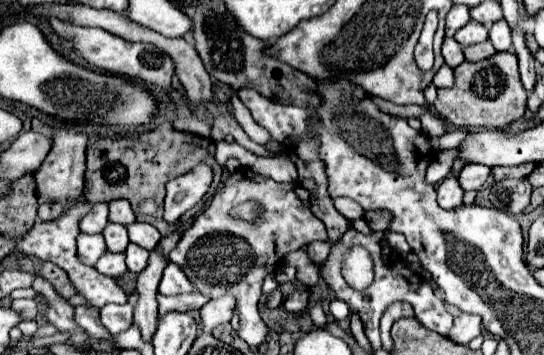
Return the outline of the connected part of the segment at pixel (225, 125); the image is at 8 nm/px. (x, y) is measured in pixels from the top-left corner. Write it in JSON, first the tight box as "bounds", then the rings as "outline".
{"bounds":[212,112,272,156],"outline":[[[230,112],[218,114],[218,116],[214,118],[214,124],[212,124],[212,138],[214,138],[214,140],[224,140],[226,136],[232,136],[240,146],[248,148],[250,152],[254,152],[254,154],[258,154],[258,156],[272,156],[264,146],[252,142],[252,140],[246,136],[246,132],[242,130],[242,126],[236,122],[236,118],[234,118]]]}

